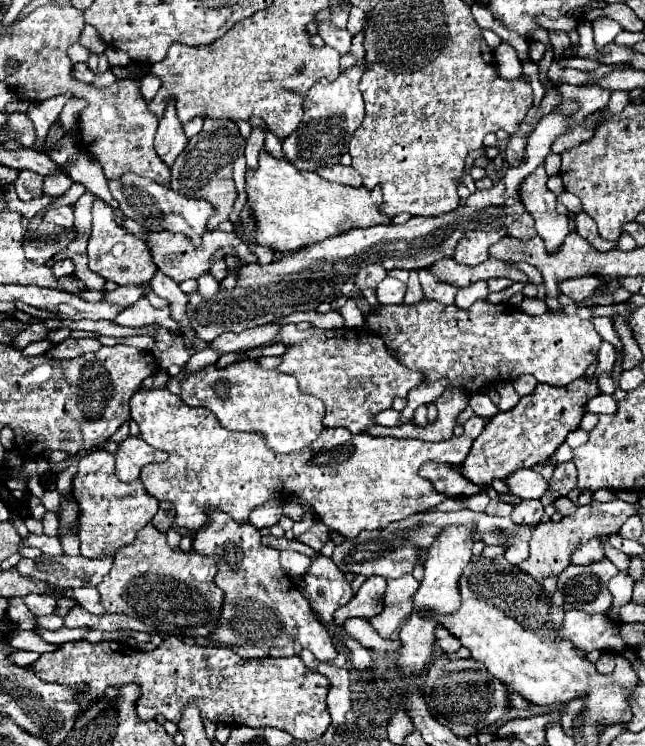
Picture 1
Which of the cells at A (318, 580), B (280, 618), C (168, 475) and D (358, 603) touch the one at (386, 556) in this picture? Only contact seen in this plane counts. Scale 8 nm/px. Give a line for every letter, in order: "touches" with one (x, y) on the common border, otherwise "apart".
A: touches (336, 565)
B: apart
C: touches (390, 523)
D: touches (377, 574)

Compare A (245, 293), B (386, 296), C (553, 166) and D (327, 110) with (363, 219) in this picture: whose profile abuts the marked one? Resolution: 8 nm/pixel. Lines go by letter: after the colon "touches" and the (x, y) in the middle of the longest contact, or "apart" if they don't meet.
A: touches (337, 235)
B: apart
C: apart
D: touches (298, 168)

